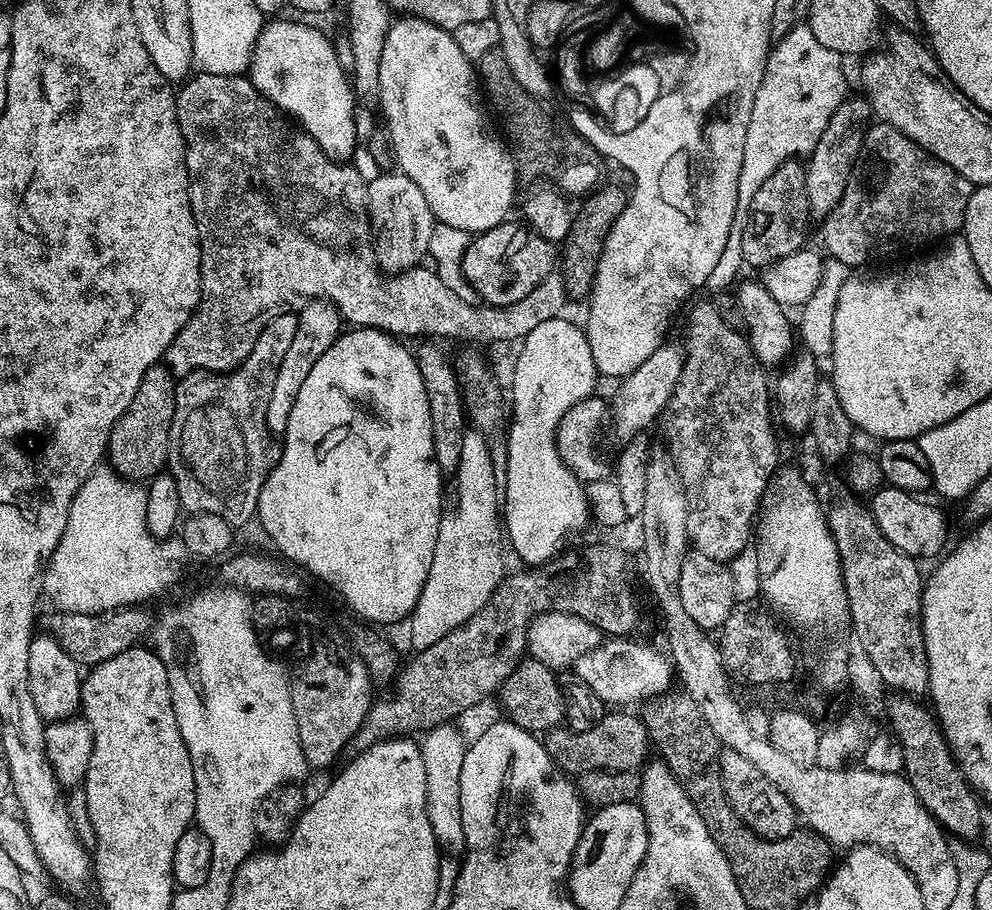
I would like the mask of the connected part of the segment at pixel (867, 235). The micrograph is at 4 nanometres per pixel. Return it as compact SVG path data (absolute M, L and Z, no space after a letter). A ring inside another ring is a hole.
M883 122L873 123L864 134L864 147L860 149L860 157L856 159L856 167L852 169L842 202L838 202L838 206L834 206L834 210L822 221L823 251L828 251L838 263L856 268L852 270L860 270L863 264L888 260L891 256L904 256L935 240L951 238L963 229L966 206L972 197L973 187L965 176L958 174L958 170L934 158L894 126Z

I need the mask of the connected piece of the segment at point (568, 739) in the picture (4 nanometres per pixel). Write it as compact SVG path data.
M612 710L601 715L591 728L577 732L575 728L553 728L543 737L542 743L552 755L552 761L566 774L583 774L590 771L630 771L641 767L649 759L650 737L648 728L639 715L631 716L628 710Z

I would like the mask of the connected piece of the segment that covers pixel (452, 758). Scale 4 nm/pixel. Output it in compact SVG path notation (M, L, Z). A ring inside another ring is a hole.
M455 723L439 724L423 733L420 753L426 766L426 786L428 787L428 813L436 843L445 853L464 851L464 831L460 817L460 775L466 751L465 738Z

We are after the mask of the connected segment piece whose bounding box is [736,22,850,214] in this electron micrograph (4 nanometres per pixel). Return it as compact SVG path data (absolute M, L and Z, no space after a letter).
M801 22L791 28L788 33L775 43L768 53L766 70L762 78L762 86L758 86L758 94L754 98L754 110L750 110L750 126L746 126L746 150L742 154L742 174L738 174L738 206L737 213L747 213L752 195L778 170L778 166L789 158L807 158L812 155L814 146L818 146L818 138L822 138L822 130L830 122L830 118L838 110L838 106L849 95L850 89L844 81L842 57L834 50L826 50L822 42L814 36L807 23Z

